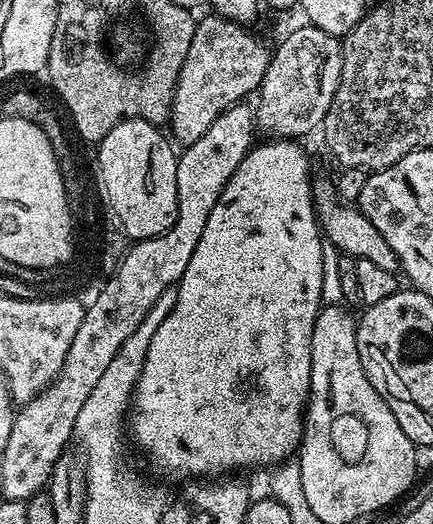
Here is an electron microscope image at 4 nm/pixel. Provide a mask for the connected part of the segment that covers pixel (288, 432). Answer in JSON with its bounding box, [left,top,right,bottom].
[130,138,326,478]

